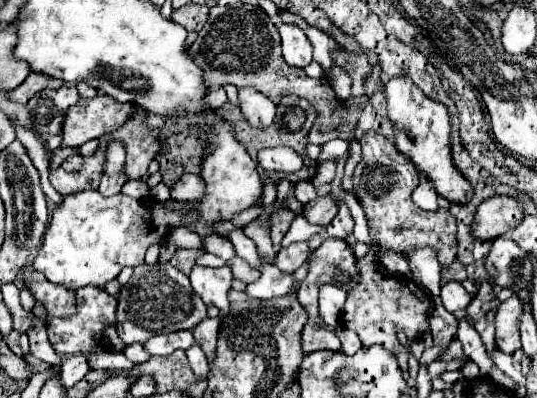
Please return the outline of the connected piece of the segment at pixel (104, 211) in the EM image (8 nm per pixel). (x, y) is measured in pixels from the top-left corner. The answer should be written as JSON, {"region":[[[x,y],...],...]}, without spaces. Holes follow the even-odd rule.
{"region":[[[98,190],[76,192],[72,196],[64,196],[64,202],[54,208],[42,248],[34,258],[34,268],[50,282],[68,290],[104,286],[114,280],[122,268],[144,264],[148,246],[154,242],[162,244],[168,230],[178,224],[180,212],[166,212],[158,202],[140,202],[124,194],[104,198]],[[142,220],[148,224],[142,224]]]}

